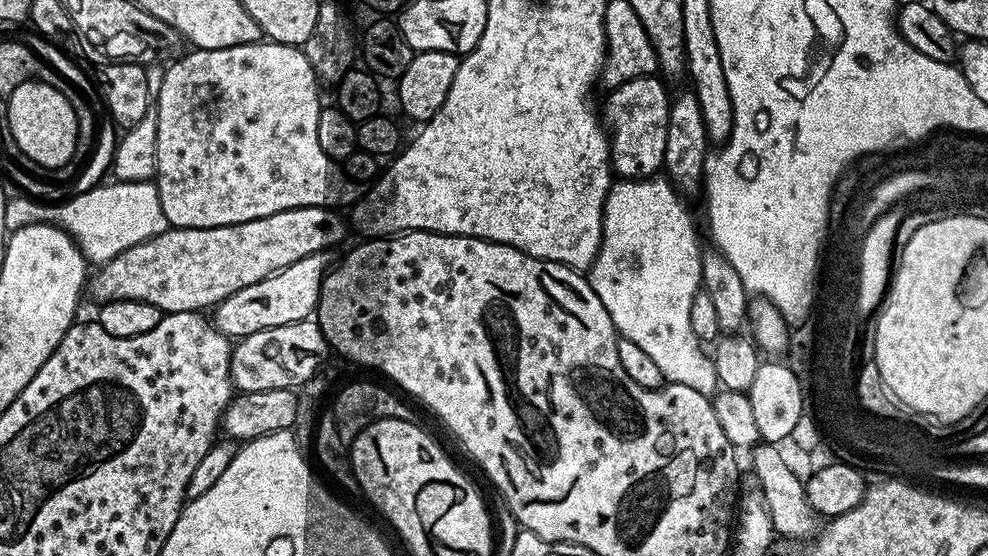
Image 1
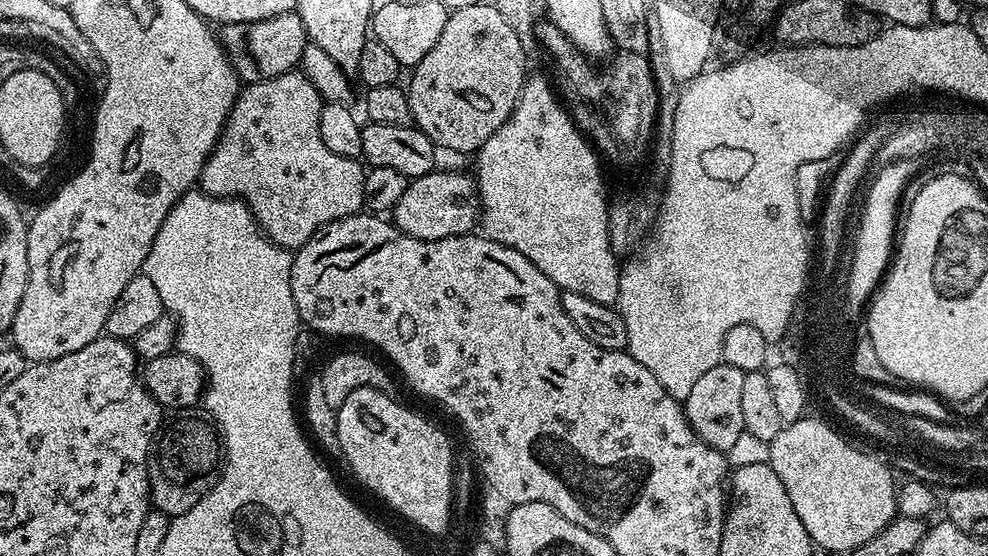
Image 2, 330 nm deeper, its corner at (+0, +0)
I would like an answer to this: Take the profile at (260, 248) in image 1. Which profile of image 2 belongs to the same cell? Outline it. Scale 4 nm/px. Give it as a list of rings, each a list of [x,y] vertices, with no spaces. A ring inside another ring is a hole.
[[[433,170],[409,179],[402,198],[392,207],[390,219],[400,232],[419,240],[467,236],[480,218],[480,193],[476,181],[464,172]]]

